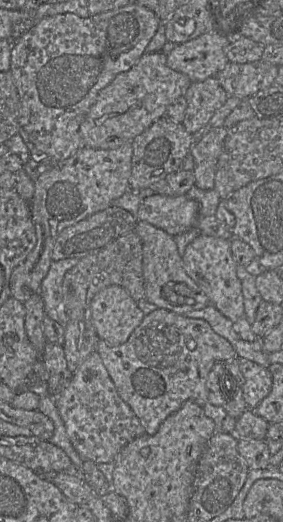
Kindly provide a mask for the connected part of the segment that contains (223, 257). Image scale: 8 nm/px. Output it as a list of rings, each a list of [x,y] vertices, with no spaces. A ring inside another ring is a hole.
[[[200,234],[187,246],[181,258],[185,272],[207,295],[209,304],[232,322],[233,329],[243,340],[256,341],[258,337],[245,316],[241,281],[236,272],[238,264],[232,256],[230,241]]]

